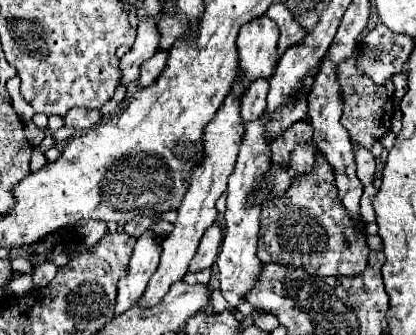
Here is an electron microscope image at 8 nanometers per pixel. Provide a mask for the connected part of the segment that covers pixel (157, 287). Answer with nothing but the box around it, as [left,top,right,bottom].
[136,79,244,309]

